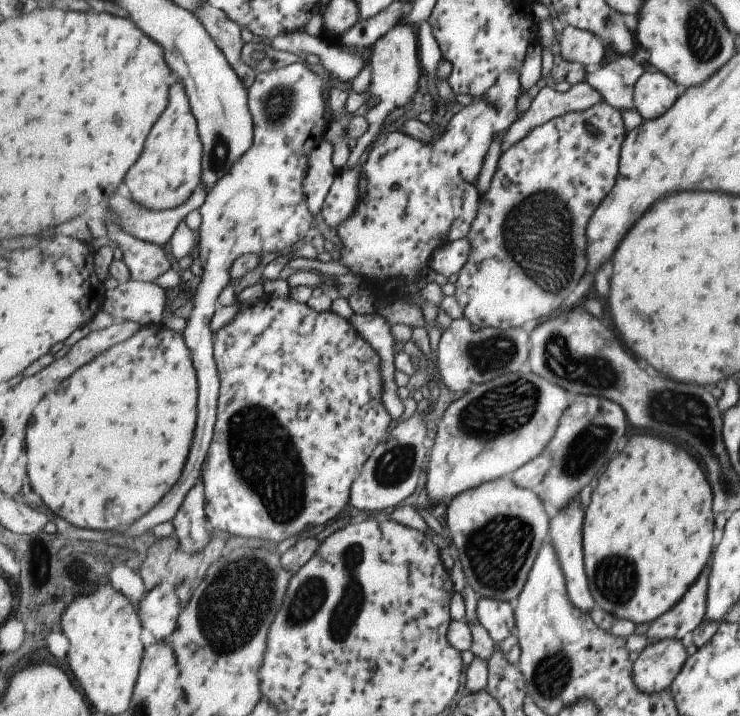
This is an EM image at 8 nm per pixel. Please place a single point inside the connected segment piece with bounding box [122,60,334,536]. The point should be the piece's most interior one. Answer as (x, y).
(260, 206)

